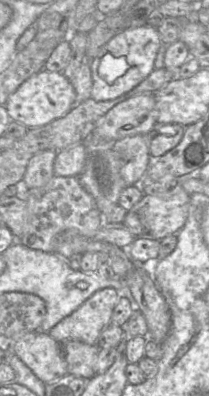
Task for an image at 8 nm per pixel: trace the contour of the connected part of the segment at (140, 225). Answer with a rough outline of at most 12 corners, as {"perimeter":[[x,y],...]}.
{"perimeter":[[144,194],[123,223],[161,241],[187,220],[192,196]]}

